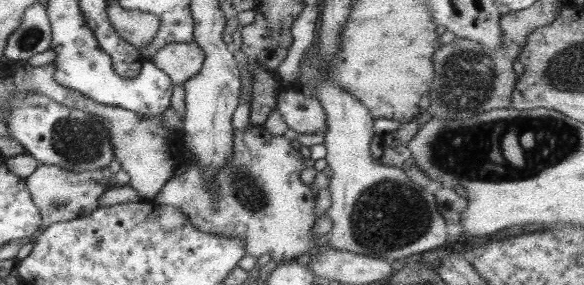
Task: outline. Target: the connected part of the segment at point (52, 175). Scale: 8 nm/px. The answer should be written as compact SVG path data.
M37 165L36 169L25 178L27 192L30 194L34 206L41 214L39 230L33 233L27 240L32 243L40 235L40 231L47 228L53 222L67 221L74 218L85 217L92 214L92 211L99 208L97 202L99 196L106 189L105 182L97 182L92 179L79 180L81 173L69 172L55 165Z

